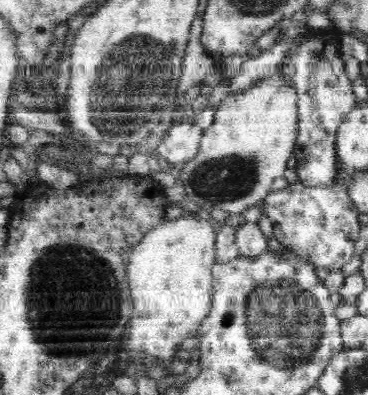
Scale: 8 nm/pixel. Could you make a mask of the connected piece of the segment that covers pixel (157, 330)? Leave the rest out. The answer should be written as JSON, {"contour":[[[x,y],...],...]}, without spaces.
{"contour":[[[191,212],[178,213],[165,224],[150,230],[136,244],[130,252],[128,263],[128,280],[132,299],[131,336],[129,336],[129,356],[135,358],[137,354],[151,354],[161,358],[165,366],[175,358],[175,350],[179,350],[179,342],[189,338],[191,332],[201,326],[212,308],[213,278],[212,269],[216,263],[216,224],[202,214]]]}

